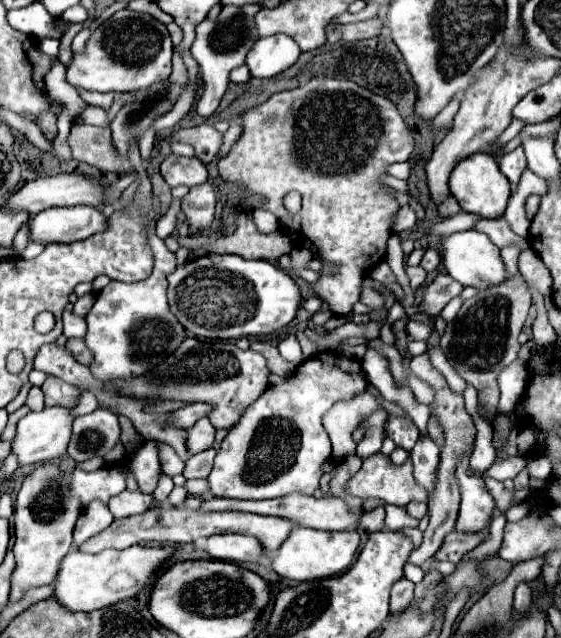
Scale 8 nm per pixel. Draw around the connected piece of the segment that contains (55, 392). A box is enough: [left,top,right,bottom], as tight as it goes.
[41,376,83,408]

